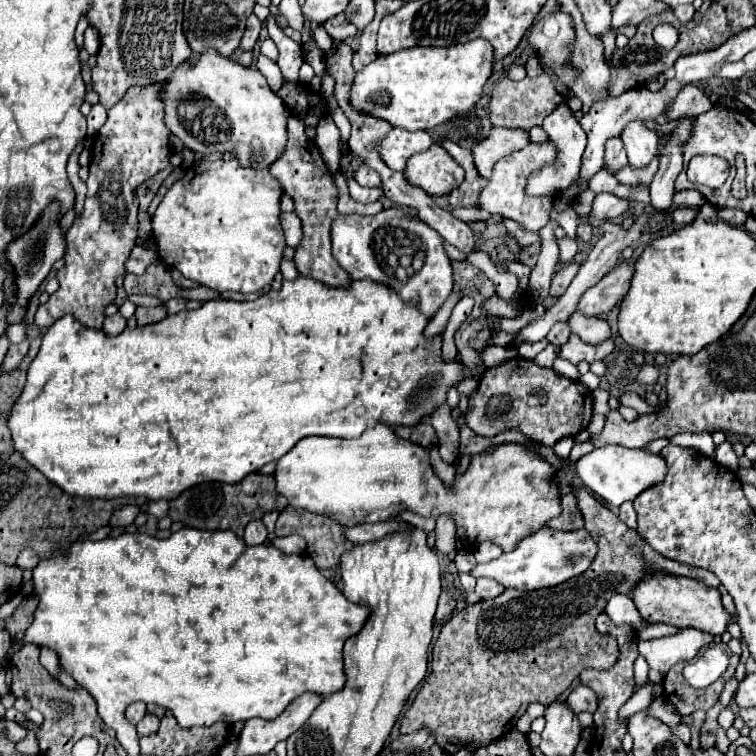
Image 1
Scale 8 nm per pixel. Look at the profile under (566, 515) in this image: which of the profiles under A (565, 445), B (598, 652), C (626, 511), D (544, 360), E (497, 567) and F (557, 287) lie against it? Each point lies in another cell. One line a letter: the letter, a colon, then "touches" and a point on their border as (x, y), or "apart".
A: apart
B: touches (578, 509)
C: apart
D: apart
E: touches (563, 530)
F: apart

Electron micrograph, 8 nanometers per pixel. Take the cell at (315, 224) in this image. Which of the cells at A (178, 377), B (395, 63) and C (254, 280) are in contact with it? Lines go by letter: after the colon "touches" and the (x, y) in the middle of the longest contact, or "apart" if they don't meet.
A: touches (323, 282)
B: apart
C: touches (276, 179)

